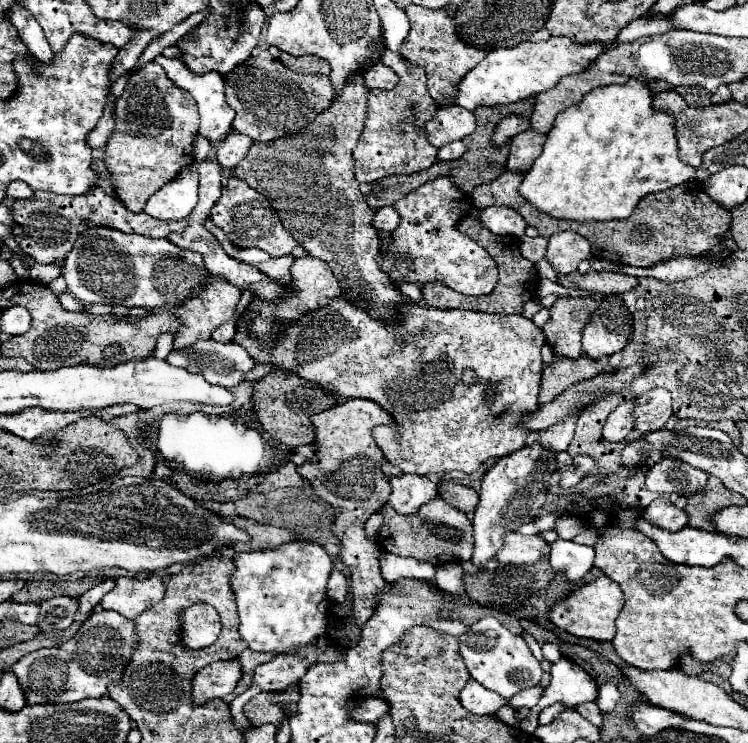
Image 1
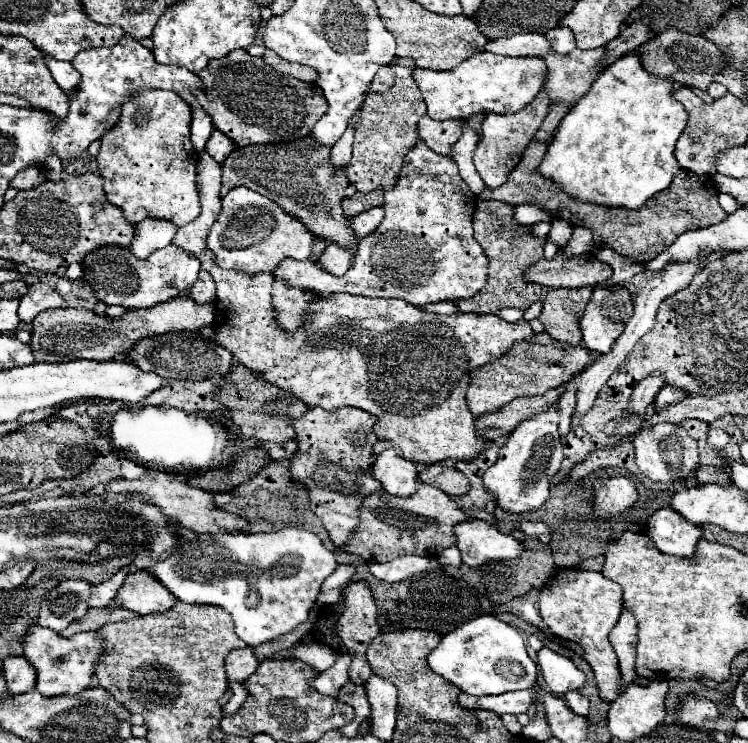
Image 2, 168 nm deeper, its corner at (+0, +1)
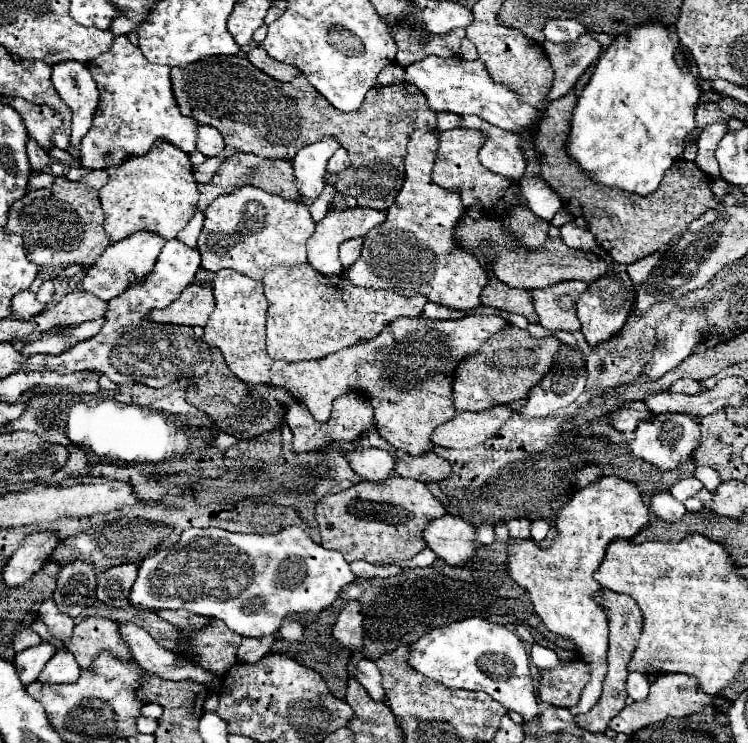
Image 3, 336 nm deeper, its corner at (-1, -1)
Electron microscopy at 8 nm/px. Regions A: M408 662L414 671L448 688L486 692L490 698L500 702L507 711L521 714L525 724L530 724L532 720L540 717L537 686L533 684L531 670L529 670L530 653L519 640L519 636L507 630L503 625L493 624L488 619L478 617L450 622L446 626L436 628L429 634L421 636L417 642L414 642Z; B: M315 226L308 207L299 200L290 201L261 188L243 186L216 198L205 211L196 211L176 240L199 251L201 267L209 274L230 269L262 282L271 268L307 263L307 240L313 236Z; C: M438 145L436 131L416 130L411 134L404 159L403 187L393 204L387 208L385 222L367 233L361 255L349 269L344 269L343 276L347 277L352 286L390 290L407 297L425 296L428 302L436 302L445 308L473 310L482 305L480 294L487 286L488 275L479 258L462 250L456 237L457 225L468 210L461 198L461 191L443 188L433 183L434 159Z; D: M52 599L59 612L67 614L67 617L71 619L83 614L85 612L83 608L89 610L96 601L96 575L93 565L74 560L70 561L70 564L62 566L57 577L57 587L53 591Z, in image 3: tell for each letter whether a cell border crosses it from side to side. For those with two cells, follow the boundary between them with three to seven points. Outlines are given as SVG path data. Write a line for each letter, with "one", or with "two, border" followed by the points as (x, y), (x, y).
A: one
B: two, border (204, 211), (204, 221), (196, 241), (198, 249)
C: one
D: one

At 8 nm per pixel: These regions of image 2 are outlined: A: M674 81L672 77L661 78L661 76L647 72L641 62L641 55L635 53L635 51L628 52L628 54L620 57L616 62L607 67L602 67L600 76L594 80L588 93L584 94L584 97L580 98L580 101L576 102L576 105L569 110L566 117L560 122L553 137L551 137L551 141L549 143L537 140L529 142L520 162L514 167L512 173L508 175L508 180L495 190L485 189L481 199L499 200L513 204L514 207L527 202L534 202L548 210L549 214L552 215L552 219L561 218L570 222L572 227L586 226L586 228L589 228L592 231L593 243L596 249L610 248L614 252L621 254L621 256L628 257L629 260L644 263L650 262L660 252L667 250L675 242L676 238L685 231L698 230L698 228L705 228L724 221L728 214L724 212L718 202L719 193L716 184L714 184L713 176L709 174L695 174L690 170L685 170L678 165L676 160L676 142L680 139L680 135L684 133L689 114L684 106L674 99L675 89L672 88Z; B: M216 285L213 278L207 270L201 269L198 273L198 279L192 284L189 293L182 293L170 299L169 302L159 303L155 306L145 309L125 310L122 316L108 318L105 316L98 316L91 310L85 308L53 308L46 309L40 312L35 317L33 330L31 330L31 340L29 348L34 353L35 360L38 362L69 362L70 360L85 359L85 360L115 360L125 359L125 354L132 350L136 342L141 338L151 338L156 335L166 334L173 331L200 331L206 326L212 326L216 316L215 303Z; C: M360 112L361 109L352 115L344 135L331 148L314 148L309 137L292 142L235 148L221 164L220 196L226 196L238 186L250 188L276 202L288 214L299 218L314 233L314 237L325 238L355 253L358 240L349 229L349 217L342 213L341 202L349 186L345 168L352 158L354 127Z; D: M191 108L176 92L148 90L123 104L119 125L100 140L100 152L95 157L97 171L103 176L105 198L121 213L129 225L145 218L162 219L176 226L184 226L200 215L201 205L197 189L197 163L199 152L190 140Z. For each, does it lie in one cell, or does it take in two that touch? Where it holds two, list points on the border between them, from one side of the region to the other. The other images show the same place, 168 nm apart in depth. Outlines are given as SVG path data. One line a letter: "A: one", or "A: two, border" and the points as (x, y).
A: two, border (549, 143), (537, 169), (569, 195), (600, 205), (637, 208), (666, 187), (681, 168)
B: two, border (188, 294), (196, 301), (211, 302), (213, 304)
C: two, border (330, 148), (328, 154), (329, 163), (334, 169), (344, 169)
D: one

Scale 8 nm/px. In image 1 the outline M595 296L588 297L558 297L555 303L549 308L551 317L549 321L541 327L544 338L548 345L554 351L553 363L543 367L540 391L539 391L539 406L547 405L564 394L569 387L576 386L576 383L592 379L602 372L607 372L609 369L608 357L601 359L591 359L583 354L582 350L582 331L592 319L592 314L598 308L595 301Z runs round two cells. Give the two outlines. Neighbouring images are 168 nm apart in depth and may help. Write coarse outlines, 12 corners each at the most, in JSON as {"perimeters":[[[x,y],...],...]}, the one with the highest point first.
{"perimeters":[[[596,295],[558,297],[541,329],[555,355],[583,356]],[[553,355],[543,367],[539,406],[609,369],[608,357]]]}

